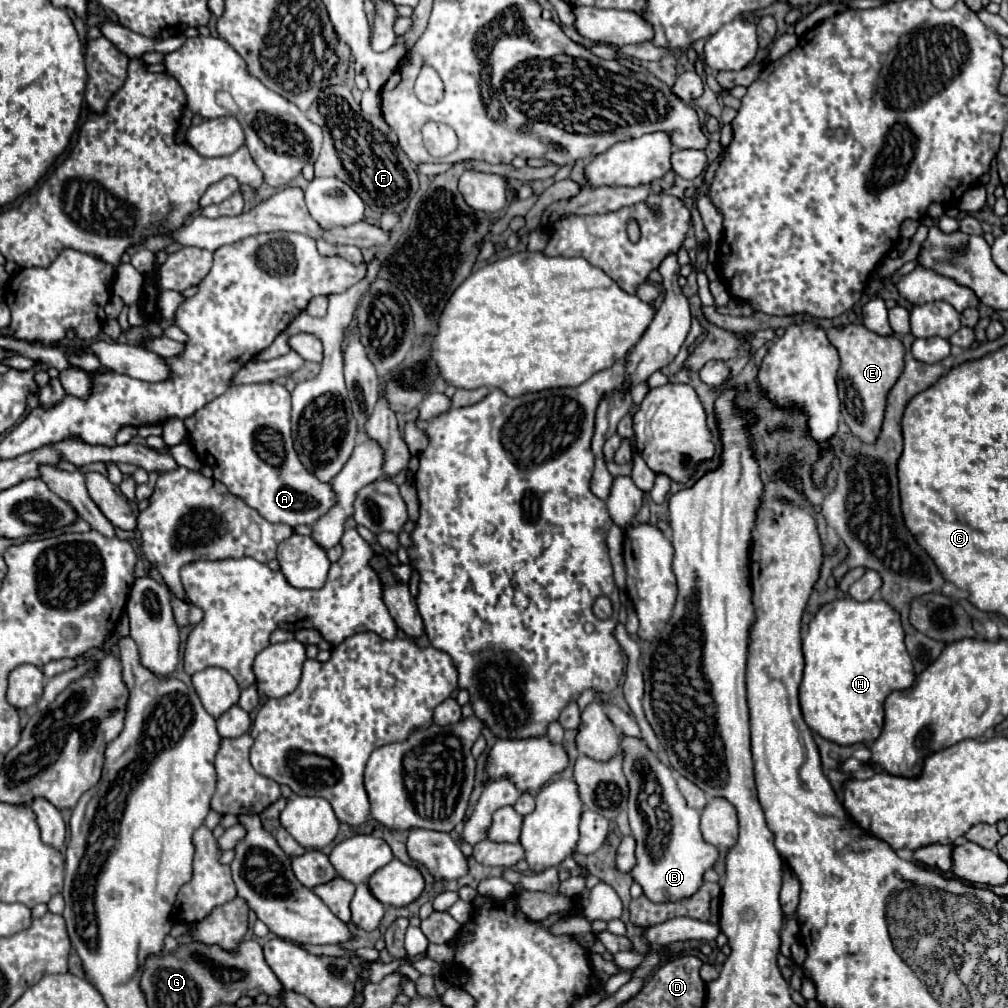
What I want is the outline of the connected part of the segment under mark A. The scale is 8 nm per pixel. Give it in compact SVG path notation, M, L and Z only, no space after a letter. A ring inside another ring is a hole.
M291 350L289 354L279 356L275 360L267 360L267 362L251 360L233 378L233 382L249 382L249 384L233 384L223 396L215 398L205 408L197 410L191 418L185 420L185 426L189 432L189 442L191 442L193 450L197 452L199 460L203 464L211 466L213 478L223 482L231 494L243 498L265 520L289 524L291 528L297 524L311 526L319 516L323 516L335 504L335 494L333 494L331 484L323 484L311 472L307 472L293 450L289 390L283 384L267 382L267 380L283 378L283 376L299 370L303 366L303 362L305 360L295 350Z

